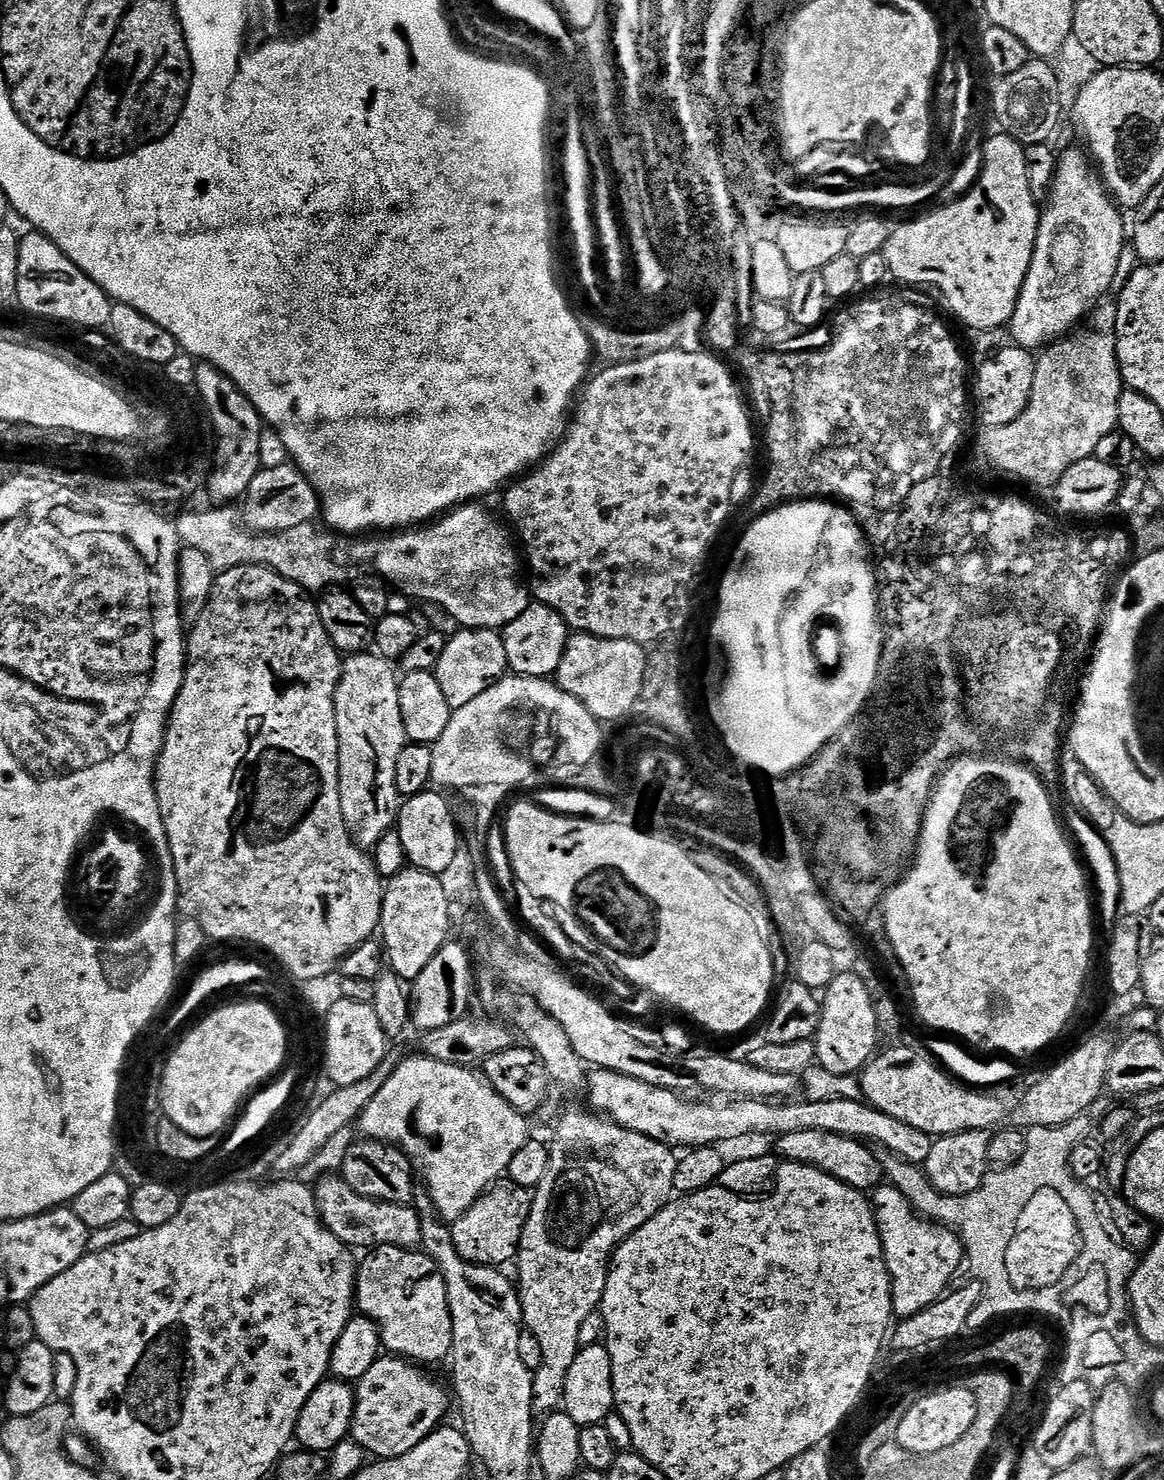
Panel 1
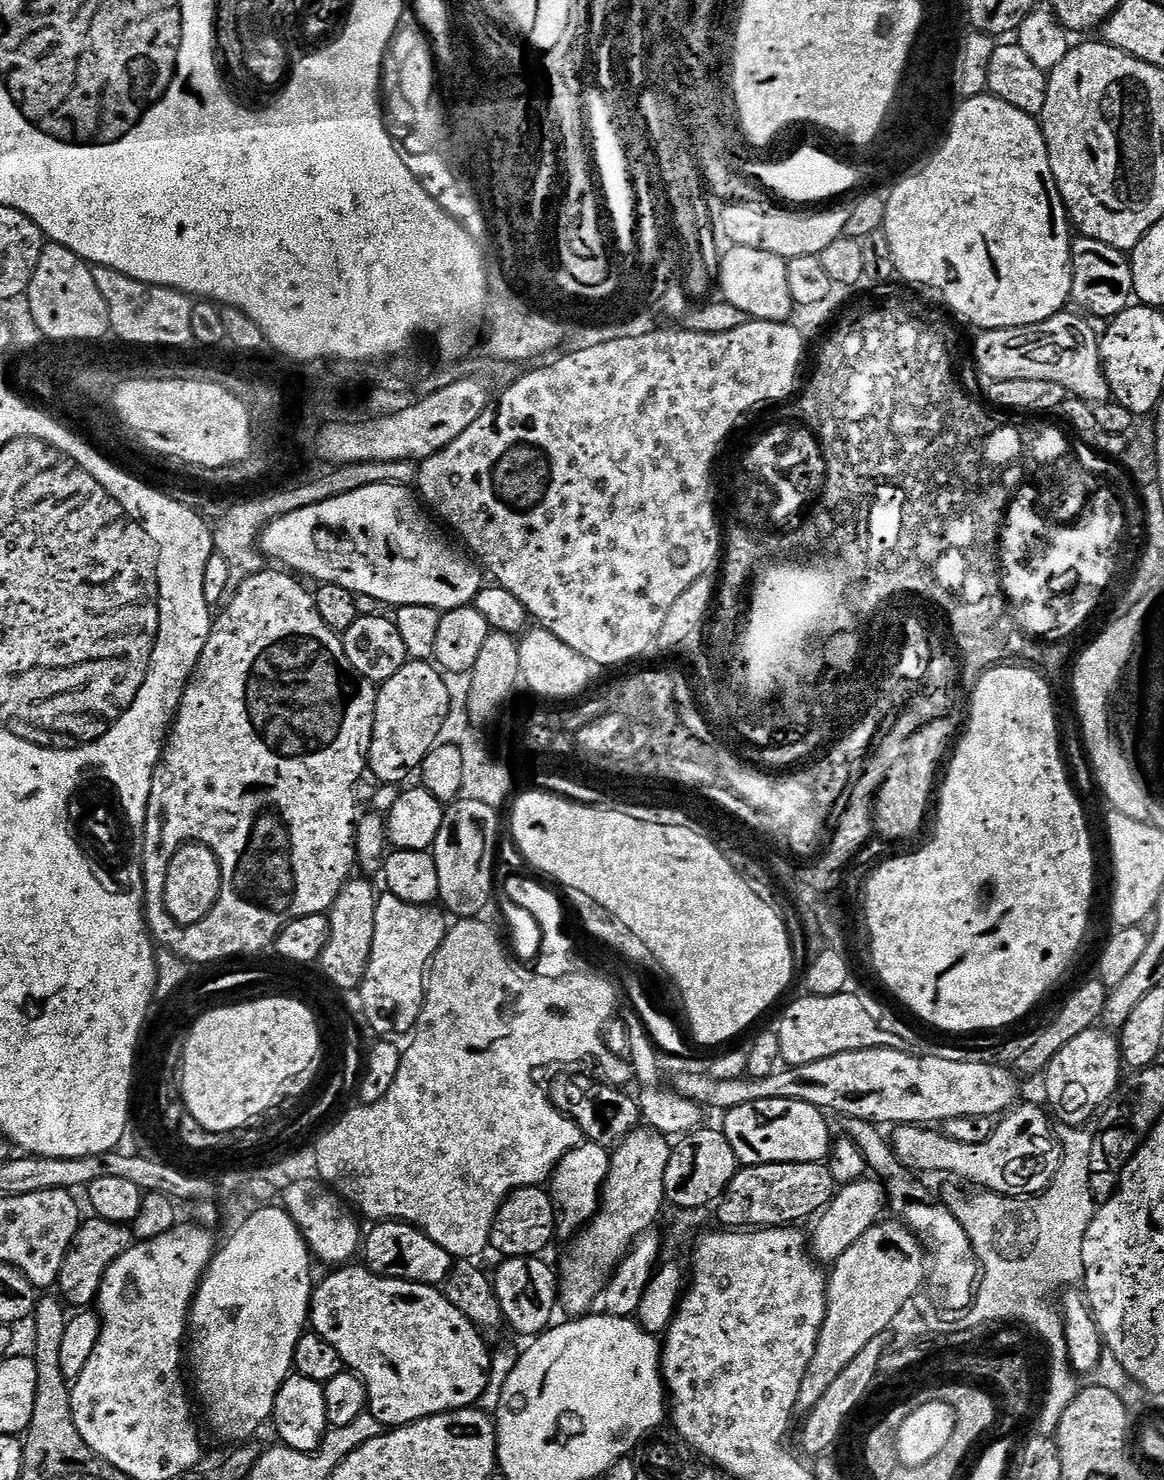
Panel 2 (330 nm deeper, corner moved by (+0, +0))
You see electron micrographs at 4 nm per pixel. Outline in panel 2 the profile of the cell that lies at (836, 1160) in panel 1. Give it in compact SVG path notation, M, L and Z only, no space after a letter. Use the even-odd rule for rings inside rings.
M766 1098L746 1102L746 1106L727 1109L723 1113L722 1131L730 1142L737 1161L749 1164L801 1164L827 1161L834 1136L828 1133L825 1113L806 1102L786 1098Z

